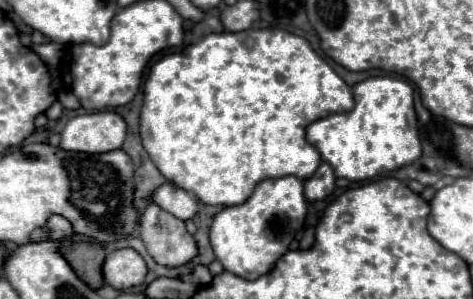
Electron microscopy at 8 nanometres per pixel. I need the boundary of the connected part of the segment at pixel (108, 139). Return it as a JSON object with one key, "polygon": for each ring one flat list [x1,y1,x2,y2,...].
{"polygon":[[113,111,77,115,65,125,59,147,79,153,115,151,121,149,125,141,125,131,125,121]]}

